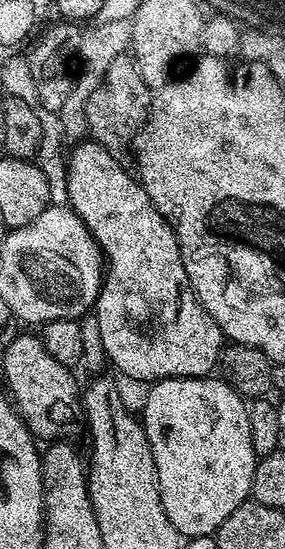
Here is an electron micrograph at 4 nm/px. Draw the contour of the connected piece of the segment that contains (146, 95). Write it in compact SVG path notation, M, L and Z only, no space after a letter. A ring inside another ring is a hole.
M131 56L118 58L109 68L109 72L105 72L103 82L87 102L85 113L90 133L107 144L111 144L115 138L119 146L127 146L130 142L132 145L138 139L139 132L151 113L152 105L153 91L148 88L136 59Z

